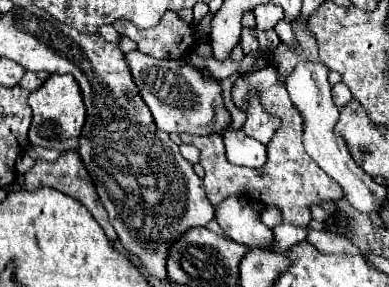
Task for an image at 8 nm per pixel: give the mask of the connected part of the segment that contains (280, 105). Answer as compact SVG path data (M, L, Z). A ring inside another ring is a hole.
M266 65L254 73L242 75L234 87L232 87L232 97L234 105L240 111L248 111L248 99L252 91L258 95L260 105L266 109L268 115L280 117L280 127L276 129L274 137L268 143L268 161L264 169L246 169L232 165L225 155L225 146L220 134L211 134L208 136L195 136L188 133L180 134L182 143L196 146L200 149L200 165L202 165L205 174L202 183L208 195L208 201L212 203L214 209L220 207L220 203L230 197L248 197L262 201L266 205L276 205L282 209L284 223L296 225L296 227L306 227L310 223L310 205L318 201L338 201L342 197L342 189L334 179L330 179L316 163L306 155L302 147L302 119L298 111L292 107L292 101L288 97L288 91L278 79L278 71L274 71L274 65ZM282 169L282 171L280 171Z

